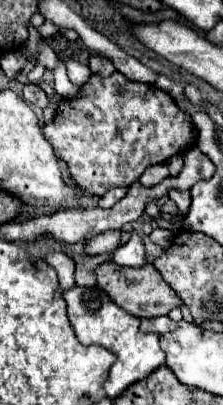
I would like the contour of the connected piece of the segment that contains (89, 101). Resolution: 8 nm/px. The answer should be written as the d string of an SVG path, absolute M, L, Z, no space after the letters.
M114 72L108 78L92 74L90 80L80 88L80 98L64 98L56 110L56 118L44 126L44 136L54 146L56 156L68 164L74 182L90 194L102 196L110 188L130 186L148 166L162 164L170 156L186 152L190 144L196 144L198 132L166 92L150 84L128 80L124 74Z

